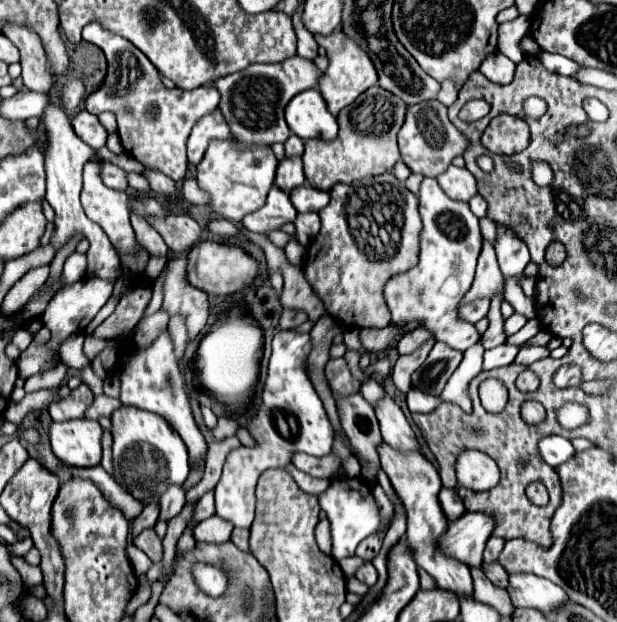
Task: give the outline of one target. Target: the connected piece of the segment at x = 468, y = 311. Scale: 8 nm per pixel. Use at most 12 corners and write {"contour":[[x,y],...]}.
{"contour":[[490,300],[462,307],[458,317],[478,323],[488,315]]}

